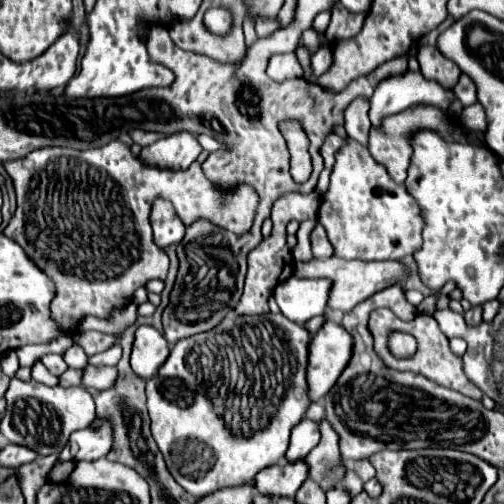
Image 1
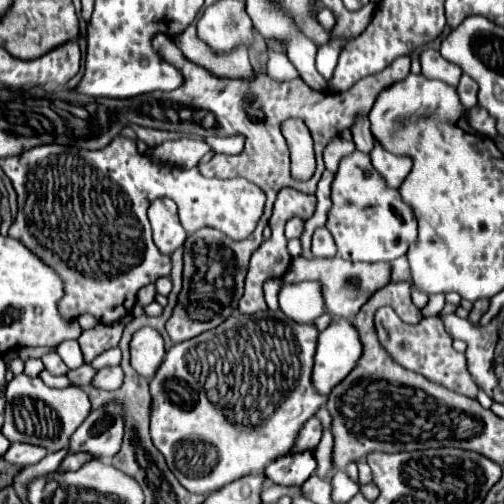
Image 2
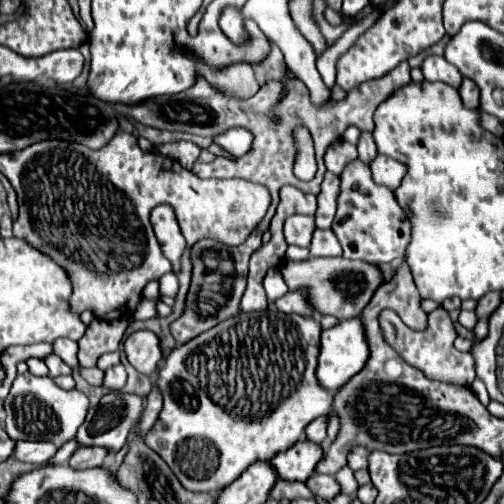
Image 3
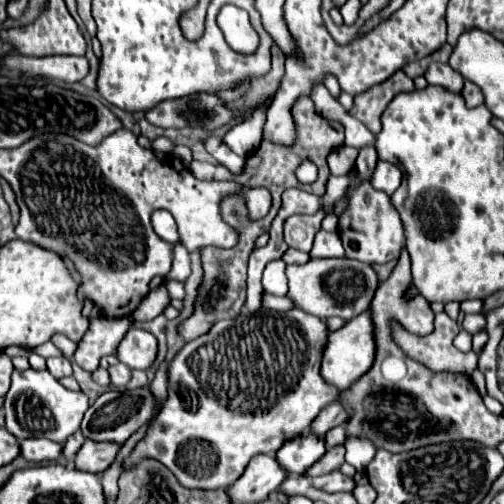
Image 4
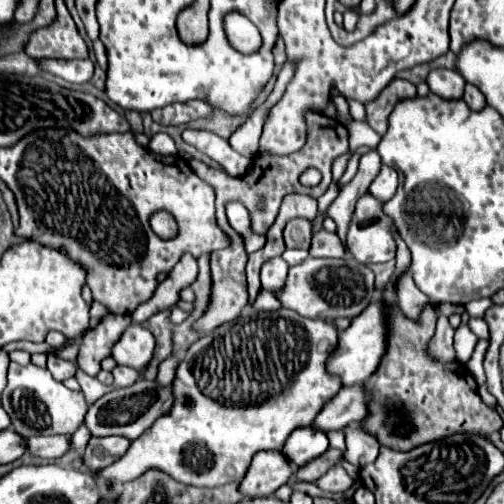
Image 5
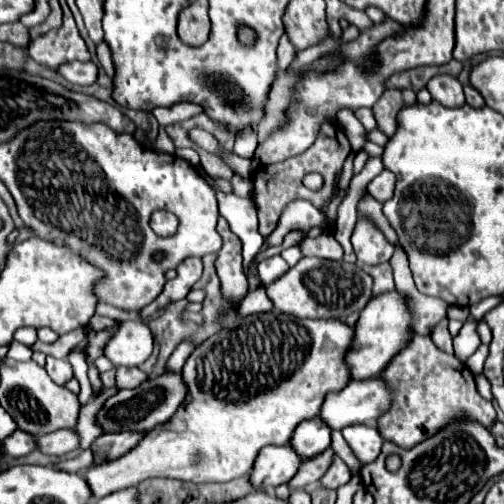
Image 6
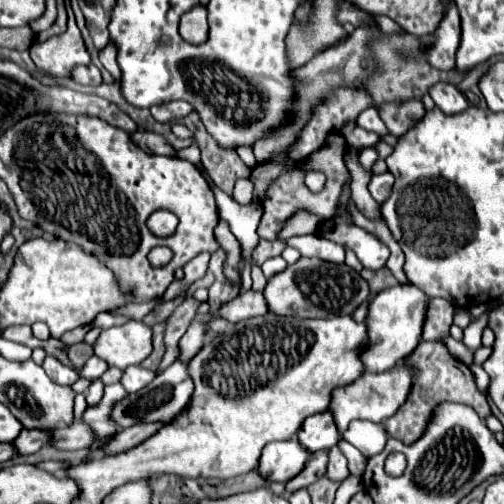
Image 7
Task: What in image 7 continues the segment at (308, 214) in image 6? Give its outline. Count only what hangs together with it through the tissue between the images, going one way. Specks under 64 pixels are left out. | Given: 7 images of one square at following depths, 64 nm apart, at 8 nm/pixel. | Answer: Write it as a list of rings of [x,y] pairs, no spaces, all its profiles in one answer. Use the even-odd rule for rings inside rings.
[[[298,212],[296,216],[292,216],[292,220],[288,220],[288,224],[284,226],[284,232],[280,232],[280,238],[290,238],[290,236],[300,236],[300,234],[310,234],[318,228],[322,220],[318,216],[308,216],[308,212]]]

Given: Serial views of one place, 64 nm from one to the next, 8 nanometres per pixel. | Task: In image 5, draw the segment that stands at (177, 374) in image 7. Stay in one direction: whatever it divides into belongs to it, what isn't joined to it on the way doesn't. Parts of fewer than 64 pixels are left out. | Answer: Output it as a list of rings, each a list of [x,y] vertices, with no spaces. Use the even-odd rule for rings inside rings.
[[[138,380],[128,388],[114,388],[96,400],[86,412],[86,424],[92,436],[126,436],[130,440],[142,436],[160,416],[166,416],[174,404],[172,384],[160,386],[156,380]]]

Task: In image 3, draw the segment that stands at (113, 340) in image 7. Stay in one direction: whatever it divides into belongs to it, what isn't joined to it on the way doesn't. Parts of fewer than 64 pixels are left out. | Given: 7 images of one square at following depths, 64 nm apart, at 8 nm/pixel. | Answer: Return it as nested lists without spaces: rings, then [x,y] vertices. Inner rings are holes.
[[[138,330],[132,332],[124,340],[124,354],[128,362],[138,370],[144,372],[146,376],[152,376],[156,372],[156,366],[162,358],[160,350],[160,340],[154,332],[150,330]]]

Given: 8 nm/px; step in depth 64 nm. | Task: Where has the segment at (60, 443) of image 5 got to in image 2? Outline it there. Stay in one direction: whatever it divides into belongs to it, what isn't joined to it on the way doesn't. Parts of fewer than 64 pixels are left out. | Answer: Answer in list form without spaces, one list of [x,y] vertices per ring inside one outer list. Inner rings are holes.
[[[12,444],[8,448],[4,460],[8,460],[10,464],[18,464],[18,466],[30,466],[30,464],[38,464],[46,454],[48,454],[48,450],[42,446]]]

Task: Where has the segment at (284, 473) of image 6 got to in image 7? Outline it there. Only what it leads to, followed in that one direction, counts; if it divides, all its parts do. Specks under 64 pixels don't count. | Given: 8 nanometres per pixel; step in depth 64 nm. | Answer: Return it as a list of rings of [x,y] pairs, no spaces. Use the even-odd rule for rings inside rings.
[[[296,440],[272,442],[264,448],[260,458],[260,474],[270,482],[288,482],[310,460],[310,452]]]

